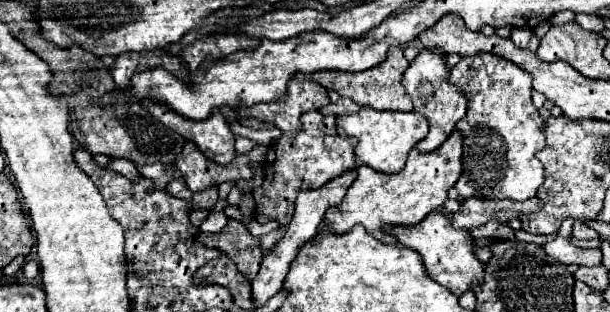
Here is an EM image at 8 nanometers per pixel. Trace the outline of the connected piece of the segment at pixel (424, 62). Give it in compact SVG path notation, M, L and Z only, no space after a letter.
M423 49L403 73L401 83L409 93L409 97L413 99L415 111L425 115L429 121L429 133L423 141L419 141L417 145L419 151L435 151L453 133L457 121L465 117L467 97L463 95L461 89L451 85L447 79L449 79L449 67L445 65L445 53L441 53L439 49Z

